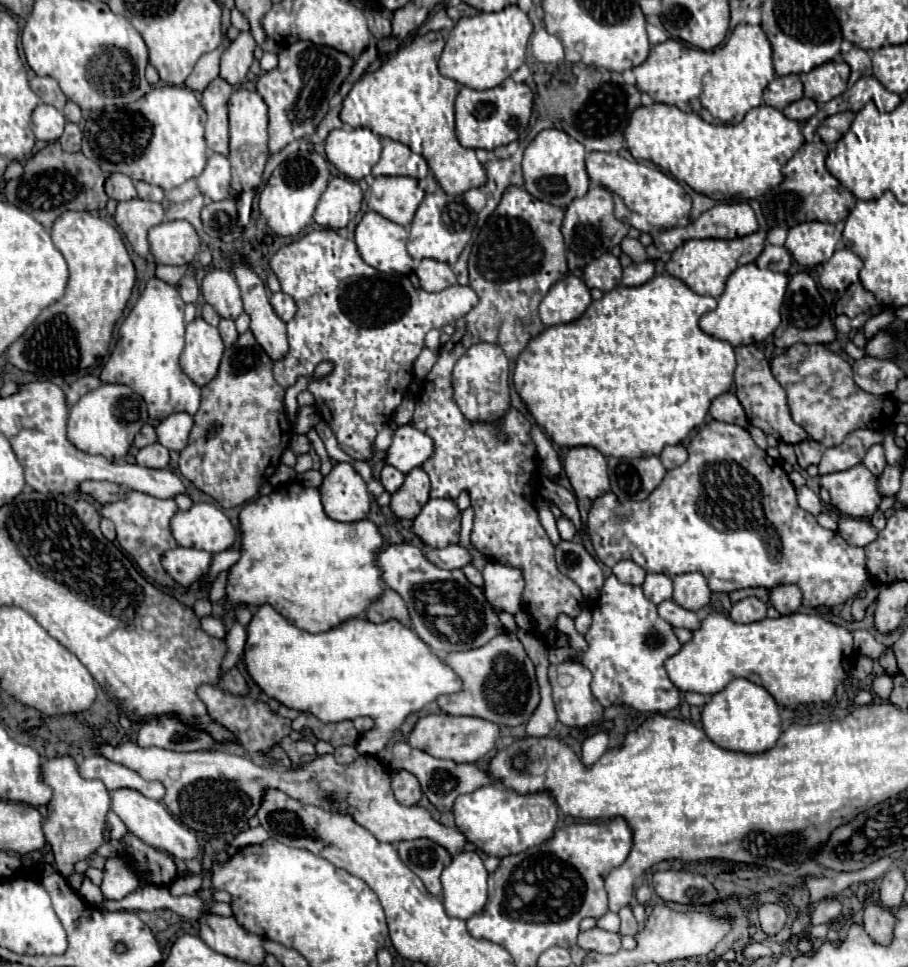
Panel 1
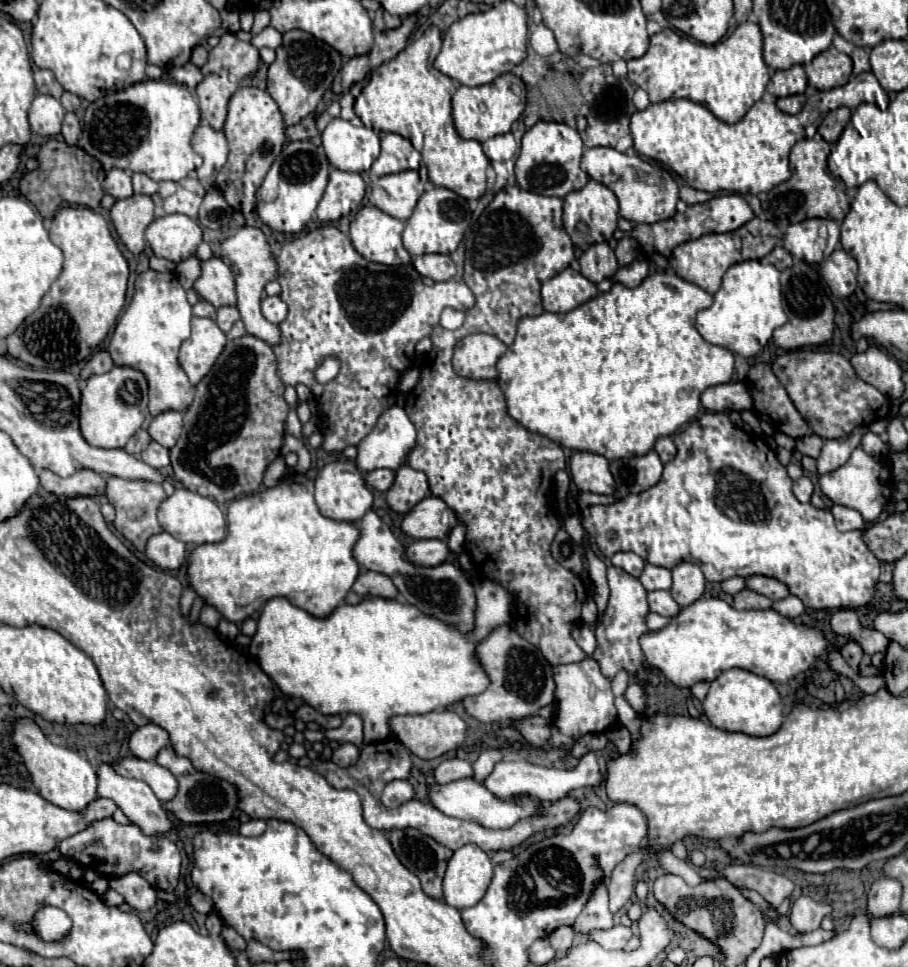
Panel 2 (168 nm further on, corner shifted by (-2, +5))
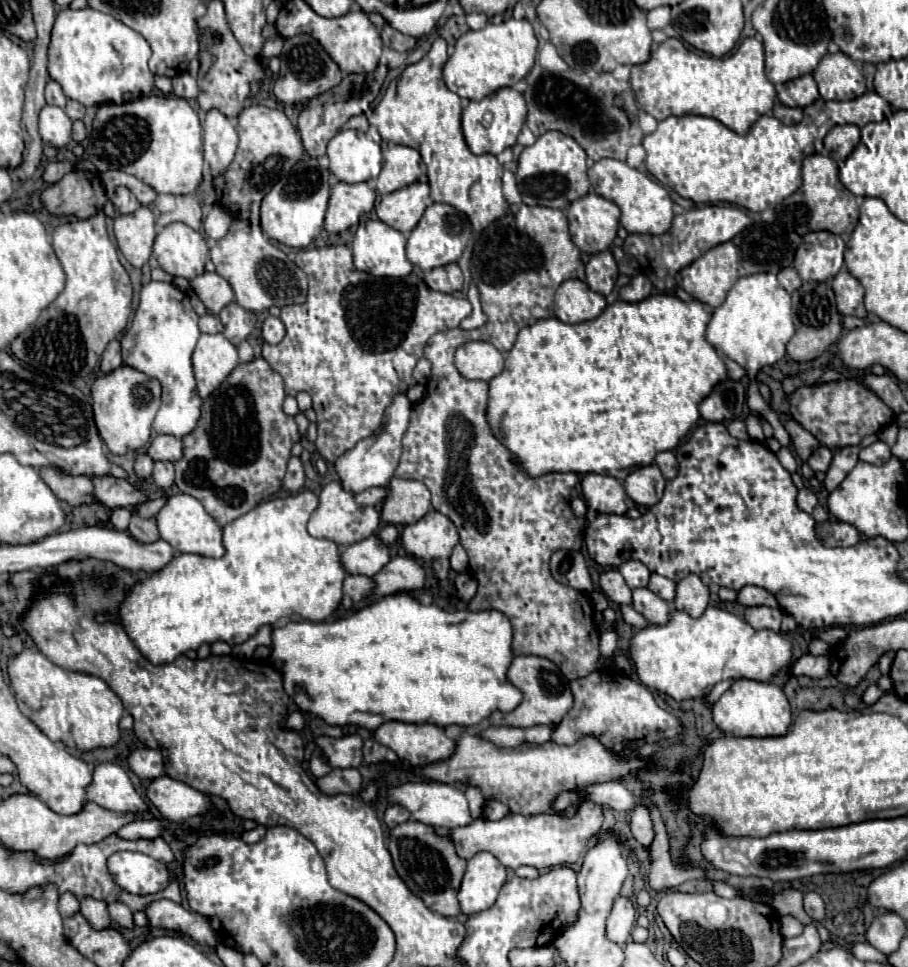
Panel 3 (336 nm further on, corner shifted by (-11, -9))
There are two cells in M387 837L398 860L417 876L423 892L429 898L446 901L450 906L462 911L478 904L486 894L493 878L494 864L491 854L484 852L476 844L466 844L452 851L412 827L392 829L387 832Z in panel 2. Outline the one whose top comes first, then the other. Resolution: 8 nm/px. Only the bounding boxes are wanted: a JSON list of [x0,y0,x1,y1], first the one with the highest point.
[[387,827,453,901],[443,844,493,910]]

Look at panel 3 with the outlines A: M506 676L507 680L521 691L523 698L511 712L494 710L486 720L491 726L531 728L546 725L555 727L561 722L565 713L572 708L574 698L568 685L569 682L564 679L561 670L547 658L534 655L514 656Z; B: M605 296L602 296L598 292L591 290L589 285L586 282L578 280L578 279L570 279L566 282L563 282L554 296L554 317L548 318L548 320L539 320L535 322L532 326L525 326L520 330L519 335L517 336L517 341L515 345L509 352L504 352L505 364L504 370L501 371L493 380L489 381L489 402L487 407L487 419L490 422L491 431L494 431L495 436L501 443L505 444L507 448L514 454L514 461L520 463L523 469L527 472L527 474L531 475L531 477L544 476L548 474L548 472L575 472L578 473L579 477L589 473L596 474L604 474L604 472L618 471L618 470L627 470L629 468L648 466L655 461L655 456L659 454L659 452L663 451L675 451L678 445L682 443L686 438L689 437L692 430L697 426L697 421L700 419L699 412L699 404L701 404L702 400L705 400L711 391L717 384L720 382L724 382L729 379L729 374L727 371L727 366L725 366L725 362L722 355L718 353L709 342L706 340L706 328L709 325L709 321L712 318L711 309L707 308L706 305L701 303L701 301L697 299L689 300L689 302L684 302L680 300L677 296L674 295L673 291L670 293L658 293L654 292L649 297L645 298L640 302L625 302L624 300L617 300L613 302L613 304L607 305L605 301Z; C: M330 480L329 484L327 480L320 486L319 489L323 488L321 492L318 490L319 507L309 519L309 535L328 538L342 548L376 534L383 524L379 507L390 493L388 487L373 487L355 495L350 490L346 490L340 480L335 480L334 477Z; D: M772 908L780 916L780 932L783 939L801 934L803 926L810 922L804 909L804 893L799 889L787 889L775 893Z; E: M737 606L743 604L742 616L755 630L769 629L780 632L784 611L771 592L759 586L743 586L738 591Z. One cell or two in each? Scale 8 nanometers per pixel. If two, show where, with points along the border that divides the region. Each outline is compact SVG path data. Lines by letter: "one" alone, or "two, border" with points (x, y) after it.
A: one
B: two, border (608, 305), (595, 317), (578, 323), (567, 323), (554, 317)
C: two, border (356, 495), (354, 499), (358, 503), (362, 505), (369, 504), (378, 508)
D: two, border (780, 917), (788, 914), (794, 917), (802, 926)
E: two, border (743, 608), (746, 606), (766, 605), (779, 609)

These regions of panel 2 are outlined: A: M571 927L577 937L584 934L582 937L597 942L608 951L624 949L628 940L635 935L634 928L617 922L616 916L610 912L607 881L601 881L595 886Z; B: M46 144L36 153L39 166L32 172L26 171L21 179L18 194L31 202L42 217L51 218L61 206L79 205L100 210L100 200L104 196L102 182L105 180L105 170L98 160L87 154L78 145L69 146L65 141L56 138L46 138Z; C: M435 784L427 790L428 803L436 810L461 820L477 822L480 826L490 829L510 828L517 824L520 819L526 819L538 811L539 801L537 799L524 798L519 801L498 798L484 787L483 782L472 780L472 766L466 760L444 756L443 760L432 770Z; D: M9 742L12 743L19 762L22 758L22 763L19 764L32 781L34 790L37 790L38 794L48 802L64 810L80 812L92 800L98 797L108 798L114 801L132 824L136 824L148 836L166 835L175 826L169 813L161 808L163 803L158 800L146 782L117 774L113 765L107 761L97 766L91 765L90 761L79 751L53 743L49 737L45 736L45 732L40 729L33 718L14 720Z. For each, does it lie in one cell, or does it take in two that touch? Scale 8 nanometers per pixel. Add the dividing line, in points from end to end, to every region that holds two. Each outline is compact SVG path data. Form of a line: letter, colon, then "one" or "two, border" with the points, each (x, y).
A: two, border (616, 921), (610, 927), (593, 930), (586, 936)
B: one
C: two, border (471, 777), (454, 779), (448, 783), (436, 783)
D: two, border (95, 766), (94, 769), (97, 776), (96, 792), (98, 796)

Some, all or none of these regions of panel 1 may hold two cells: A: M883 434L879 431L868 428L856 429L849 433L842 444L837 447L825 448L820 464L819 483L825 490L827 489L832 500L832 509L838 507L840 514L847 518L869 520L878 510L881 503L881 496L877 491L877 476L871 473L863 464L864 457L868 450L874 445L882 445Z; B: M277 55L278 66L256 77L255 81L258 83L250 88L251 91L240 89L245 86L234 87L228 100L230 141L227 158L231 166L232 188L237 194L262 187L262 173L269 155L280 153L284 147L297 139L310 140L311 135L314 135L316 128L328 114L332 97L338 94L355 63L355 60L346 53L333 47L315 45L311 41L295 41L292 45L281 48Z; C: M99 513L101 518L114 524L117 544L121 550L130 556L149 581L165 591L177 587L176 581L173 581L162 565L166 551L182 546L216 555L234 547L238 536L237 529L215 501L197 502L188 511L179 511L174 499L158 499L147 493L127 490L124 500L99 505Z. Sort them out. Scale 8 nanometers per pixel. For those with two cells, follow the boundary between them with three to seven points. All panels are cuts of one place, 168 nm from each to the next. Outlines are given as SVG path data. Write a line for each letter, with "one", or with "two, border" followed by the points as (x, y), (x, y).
A: two, border (862, 463), (860, 462), (844, 470), (819, 475)
B: two, border (252, 88), (266, 105), (268, 118), (266, 132), (269, 154)
C: two, border (178, 510), (169, 520), (171, 534), (178, 545)

